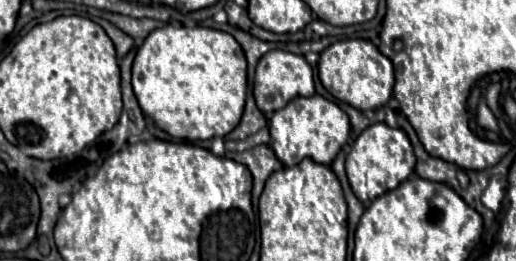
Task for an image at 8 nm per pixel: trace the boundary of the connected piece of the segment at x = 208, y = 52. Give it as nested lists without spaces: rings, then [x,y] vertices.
[[[163,26],[153,30],[133,62],[133,92],[157,128],[181,140],[227,136],[243,114],[247,62],[235,38],[221,30]]]

